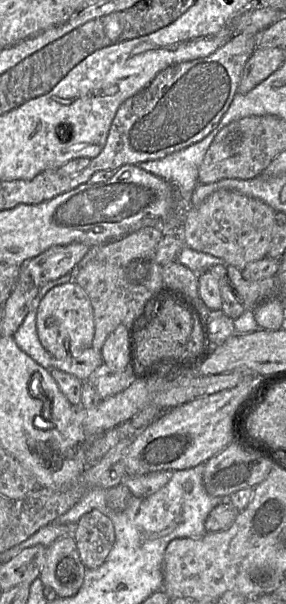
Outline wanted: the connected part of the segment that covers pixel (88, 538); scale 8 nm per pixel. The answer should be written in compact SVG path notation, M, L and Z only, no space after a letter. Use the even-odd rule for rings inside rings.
M99 510L85 514L73 526L72 536L87 569L101 566L115 542L112 520Z

